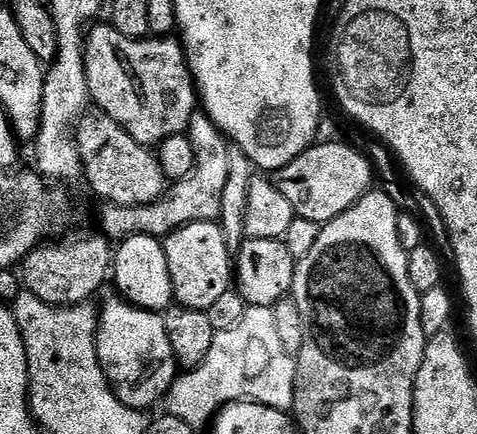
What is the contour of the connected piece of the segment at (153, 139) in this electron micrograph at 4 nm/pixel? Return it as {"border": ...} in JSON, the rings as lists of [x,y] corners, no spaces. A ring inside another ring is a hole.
{"border":[[[109,23],[98,24],[91,24],[86,33],[84,67],[90,88],[89,100],[93,104],[95,101],[98,104],[95,106],[107,113],[121,129],[128,131],[132,139],[147,147],[156,147],[164,138],[177,133],[185,134],[196,111],[196,86],[181,40],[174,35],[154,35],[149,39],[125,37]]]}

